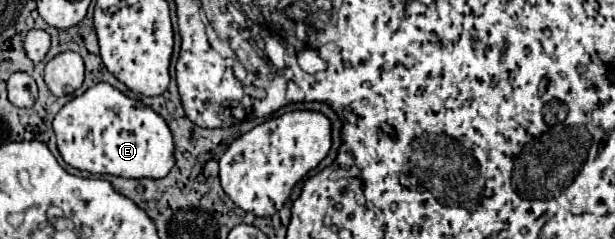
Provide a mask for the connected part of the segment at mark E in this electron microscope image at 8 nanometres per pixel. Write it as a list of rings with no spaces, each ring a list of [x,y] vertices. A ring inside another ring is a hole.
[[[96,83],[80,97],[68,101],[56,113],[52,129],[64,163],[80,171],[128,179],[160,179],[174,165],[174,141],[166,121],[150,107],[128,99],[108,83]]]

